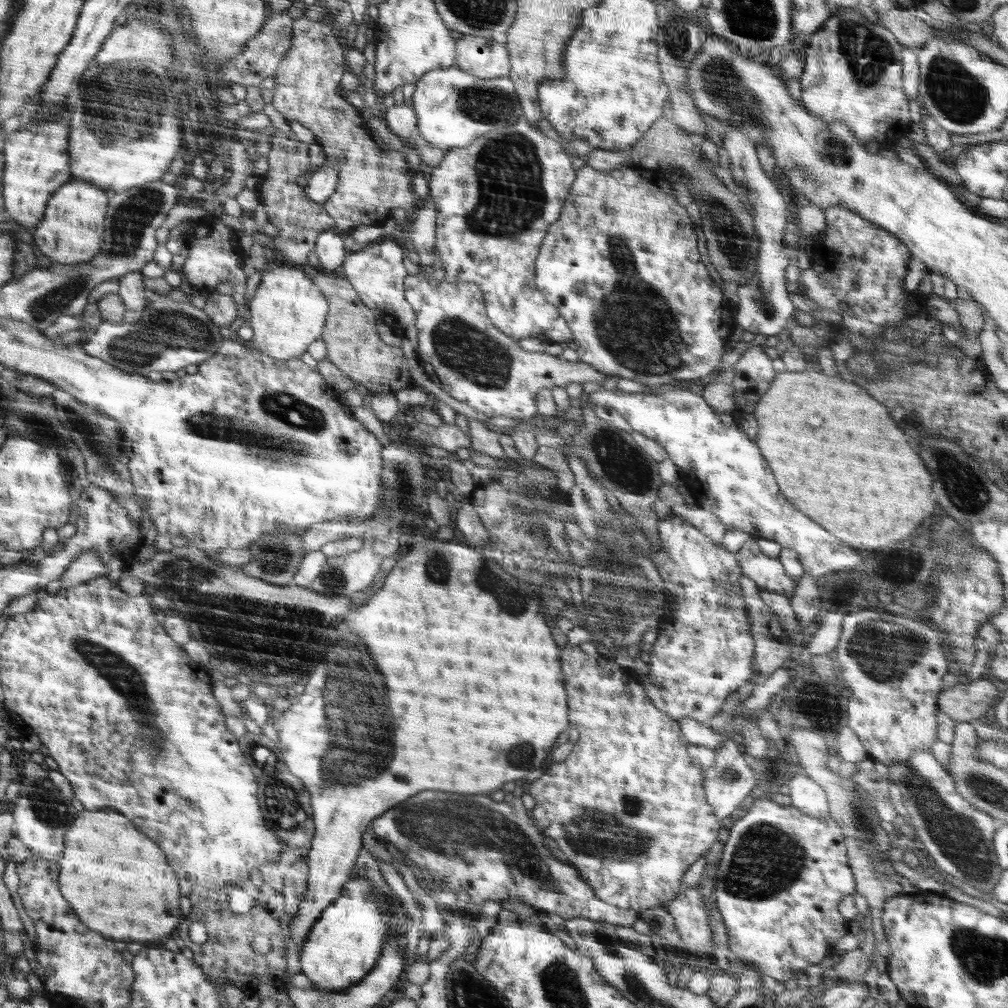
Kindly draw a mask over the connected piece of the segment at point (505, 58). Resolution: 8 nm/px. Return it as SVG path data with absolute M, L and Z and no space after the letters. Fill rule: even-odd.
M463 34L456 40L456 67L477 76L491 79L509 76L510 55L505 44L491 38Z

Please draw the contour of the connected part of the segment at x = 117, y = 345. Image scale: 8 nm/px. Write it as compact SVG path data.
M153 291L145 292L146 307L142 308L142 318L133 324L102 322L96 328L96 332L89 335L83 349L86 354L104 359L112 366L120 370L134 372L146 376L148 372L166 372L166 370L180 370L188 364L199 365L212 359L223 341L220 328L215 326L202 309L195 308L190 302L174 302L168 296L156 294Z

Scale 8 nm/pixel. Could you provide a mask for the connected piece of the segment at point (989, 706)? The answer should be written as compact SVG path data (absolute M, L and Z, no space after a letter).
M976 679L968 684L958 682L955 686L940 691L937 698L937 710L947 714L956 723L972 722L980 717L989 716L1001 696L1002 692L987 679Z

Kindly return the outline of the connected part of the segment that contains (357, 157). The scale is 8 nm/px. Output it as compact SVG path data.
M306 17L293 21L293 35L291 36L292 49L277 66L275 74L275 90L272 96L272 106L284 116L287 121L295 120L309 128L316 137L317 143L324 148L326 163L332 163L338 173L335 193L324 202L328 214L333 217L335 227L345 236L349 237L357 226L381 226L391 216L395 208L408 210L416 204L416 194L412 190L412 182L408 176L408 164L400 151L379 150L377 143L373 142L368 123L358 116L352 104L340 98L338 86L344 72L344 48L340 46L338 38L334 36L332 28L324 22L310 21Z

